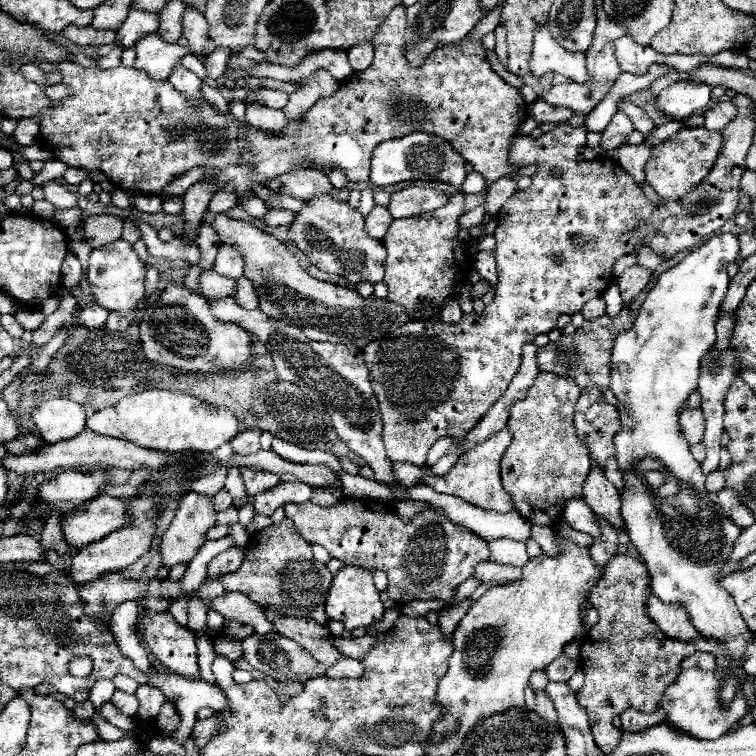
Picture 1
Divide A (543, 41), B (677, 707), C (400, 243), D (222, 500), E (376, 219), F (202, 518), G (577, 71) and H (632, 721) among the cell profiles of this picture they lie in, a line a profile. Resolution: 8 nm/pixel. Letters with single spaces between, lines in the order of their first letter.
A G
B
C
D
E
F
H

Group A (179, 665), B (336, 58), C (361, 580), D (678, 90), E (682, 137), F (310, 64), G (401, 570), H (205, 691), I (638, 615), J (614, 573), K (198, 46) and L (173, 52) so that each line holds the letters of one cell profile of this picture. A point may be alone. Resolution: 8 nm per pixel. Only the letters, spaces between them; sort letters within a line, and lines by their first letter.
A
B F
C
D
E
G
H
I J
K
L

